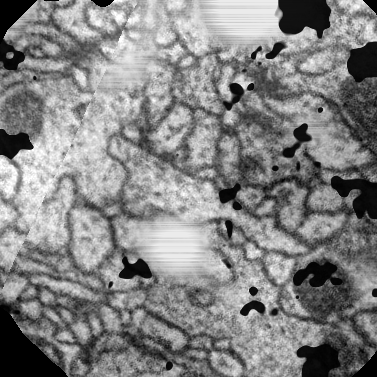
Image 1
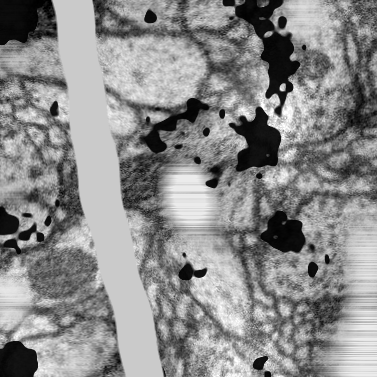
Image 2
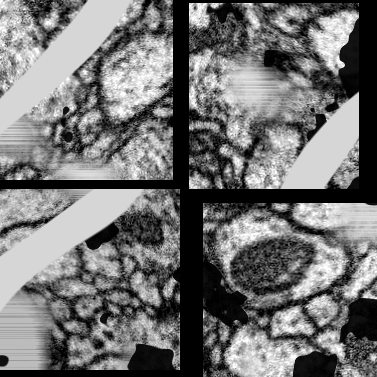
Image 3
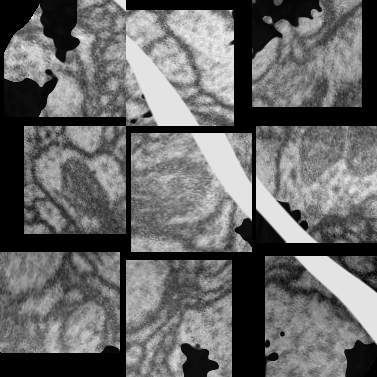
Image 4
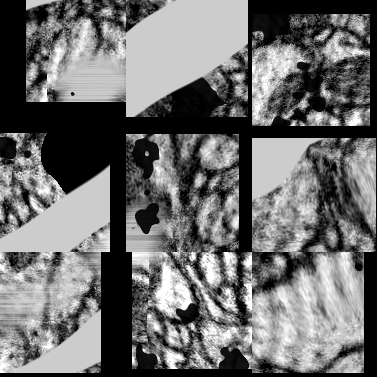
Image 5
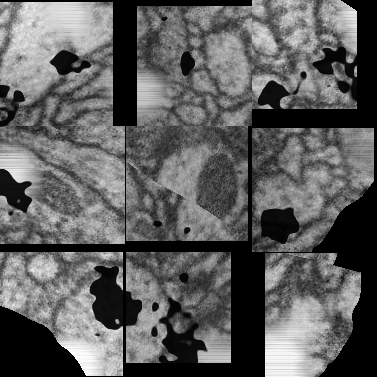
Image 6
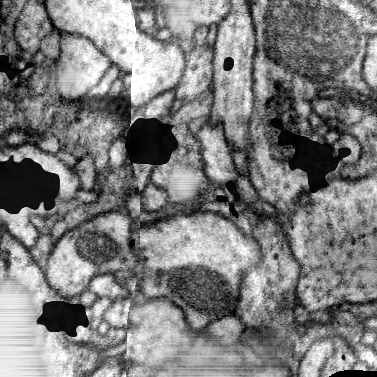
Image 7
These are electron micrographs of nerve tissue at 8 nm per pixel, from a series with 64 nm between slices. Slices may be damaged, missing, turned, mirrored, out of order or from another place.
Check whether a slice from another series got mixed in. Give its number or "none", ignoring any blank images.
1

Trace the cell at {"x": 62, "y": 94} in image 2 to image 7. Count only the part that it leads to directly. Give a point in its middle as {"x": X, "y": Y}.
{"x": 80, "y": 66}

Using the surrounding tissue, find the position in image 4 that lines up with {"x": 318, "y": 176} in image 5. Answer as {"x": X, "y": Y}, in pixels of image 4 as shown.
{"x": 185, "y": 309}

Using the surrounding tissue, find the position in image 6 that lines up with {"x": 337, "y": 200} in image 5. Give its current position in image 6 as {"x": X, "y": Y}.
{"x": 167, "y": 270}

